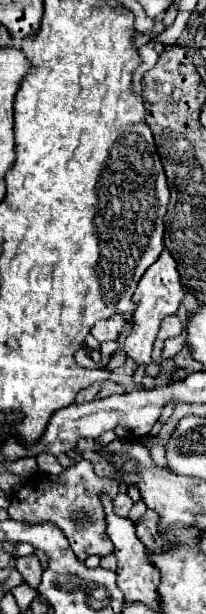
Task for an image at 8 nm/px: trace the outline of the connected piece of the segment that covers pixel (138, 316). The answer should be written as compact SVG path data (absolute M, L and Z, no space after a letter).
M162 250L162 256L156 260L156 264L152 264L152 268L148 268L148 272L144 272L144 280L140 280L136 288L136 296L134 296L136 312L132 312L132 330L124 340L124 352L130 358L134 358L136 366L150 362L152 344L158 334L160 322L178 310L182 296L184 296L184 288L176 270L176 262L172 260L168 250Z

